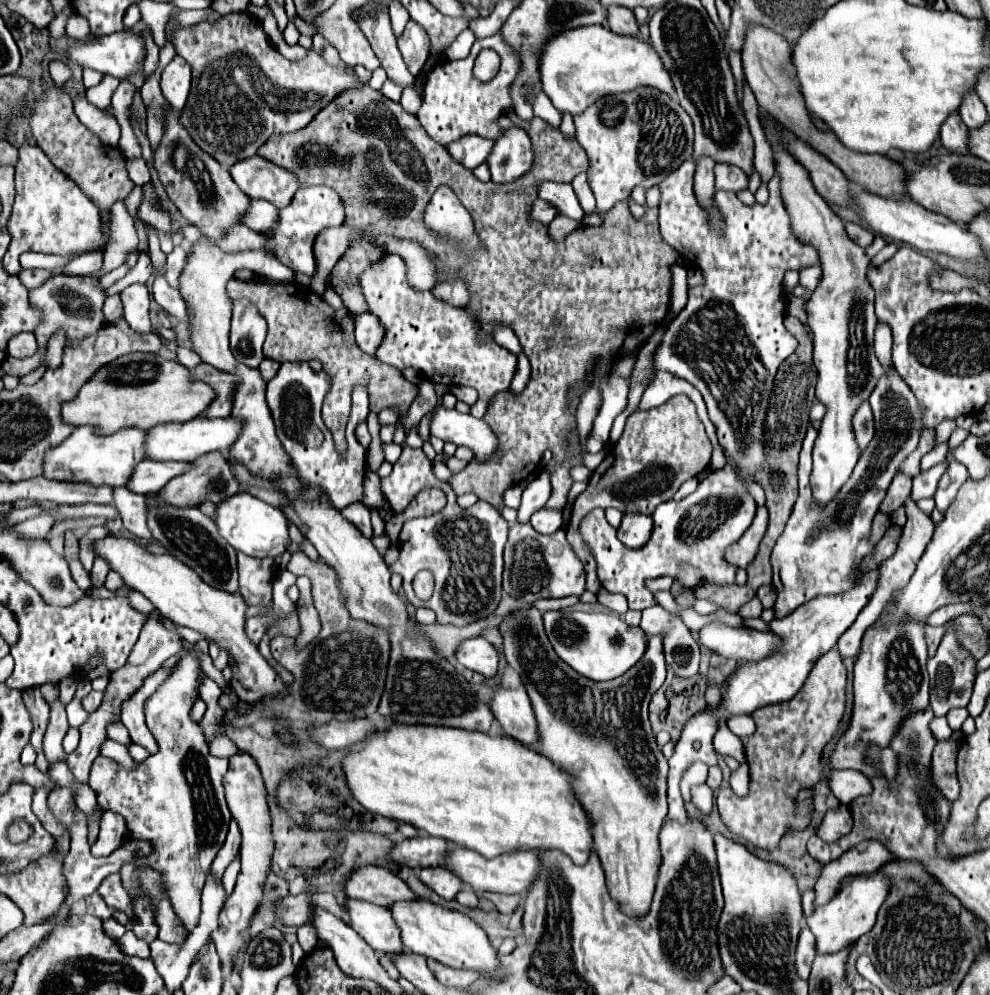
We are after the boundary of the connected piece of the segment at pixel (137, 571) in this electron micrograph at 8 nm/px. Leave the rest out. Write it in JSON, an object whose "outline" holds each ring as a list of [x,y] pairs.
{"outline":[[[110,535],[106,539],[98,539],[94,541],[92,549],[96,555],[106,559],[110,569],[122,577],[124,585],[134,591],[140,591],[146,599],[150,599],[164,617],[168,617],[176,625],[184,625],[204,633],[206,641],[214,641],[228,651],[230,661],[234,661],[232,689],[236,691],[240,701],[252,703],[256,699],[262,699],[264,695],[278,695],[286,689],[276,671],[266,663],[266,659],[258,653],[258,647],[252,645],[244,633],[244,613],[248,605],[242,597],[212,589],[198,577],[196,571],[188,569],[170,553],[154,555],[144,545],[126,537],[120,539],[118,535]]]}

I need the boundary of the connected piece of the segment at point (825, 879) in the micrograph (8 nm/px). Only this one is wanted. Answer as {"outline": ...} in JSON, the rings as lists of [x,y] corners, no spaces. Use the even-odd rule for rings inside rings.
{"outline":[[[876,841],[868,843],[858,843],[856,849],[846,851],[840,855],[840,859],[826,863],[824,873],[816,881],[816,905],[828,903],[838,889],[838,883],[848,877],[848,875],[862,875],[862,873],[872,873],[878,867],[896,861],[892,855],[888,855],[886,847],[880,847]]]}

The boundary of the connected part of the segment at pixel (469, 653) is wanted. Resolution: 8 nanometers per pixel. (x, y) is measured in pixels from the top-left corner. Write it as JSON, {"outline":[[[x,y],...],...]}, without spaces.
{"outline":[[[484,637],[464,639],[456,649],[456,661],[470,671],[478,671],[484,677],[492,677],[498,671],[498,653]]]}

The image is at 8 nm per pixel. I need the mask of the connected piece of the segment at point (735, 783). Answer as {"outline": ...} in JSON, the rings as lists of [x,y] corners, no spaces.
{"outline":[[[740,765],[736,771],[732,771],[732,777],[730,777],[730,787],[734,789],[736,795],[740,797],[746,797],[748,795],[748,783],[750,783],[750,777],[748,777],[748,765]]]}

